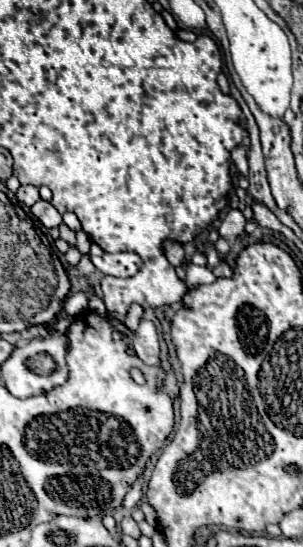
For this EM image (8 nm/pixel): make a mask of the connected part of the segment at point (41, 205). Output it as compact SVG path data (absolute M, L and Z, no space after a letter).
M38 200L34 206L32 206L32 214L46 226L46 228L54 228L62 222L62 216L60 212L46 200Z

